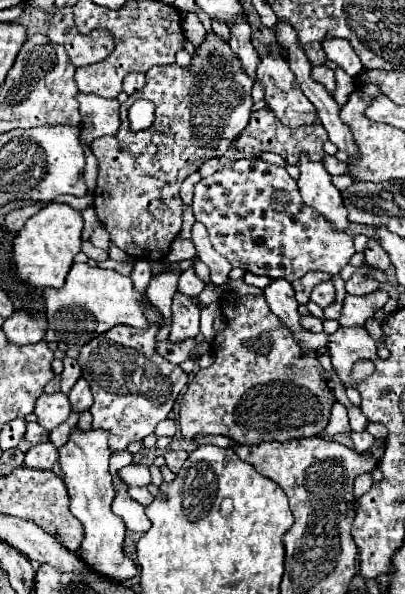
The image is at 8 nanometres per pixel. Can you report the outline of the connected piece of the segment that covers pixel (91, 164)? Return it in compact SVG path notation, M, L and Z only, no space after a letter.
M81 143L83 146L83 150L86 156L85 168L83 171L83 177L85 183L88 186L88 192L94 191L97 183L97 175L98 175L98 162L91 149L85 144Z

